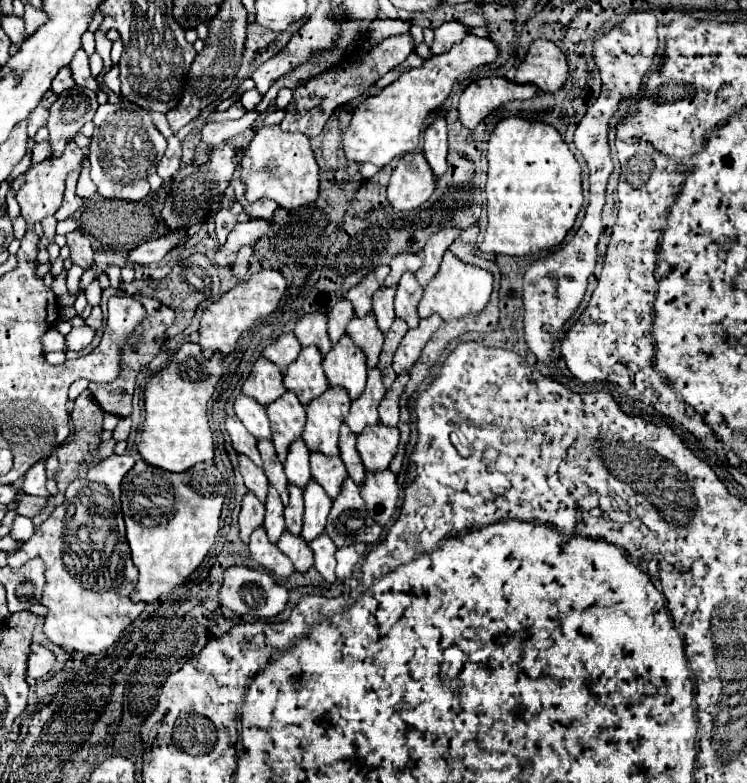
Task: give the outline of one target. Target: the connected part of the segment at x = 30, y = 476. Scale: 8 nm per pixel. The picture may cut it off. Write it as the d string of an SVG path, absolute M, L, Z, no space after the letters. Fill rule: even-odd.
M36 463L32 469L26 471L24 475L24 491L28 495L42 495L48 497L48 489L46 489L46 469L44 463Z

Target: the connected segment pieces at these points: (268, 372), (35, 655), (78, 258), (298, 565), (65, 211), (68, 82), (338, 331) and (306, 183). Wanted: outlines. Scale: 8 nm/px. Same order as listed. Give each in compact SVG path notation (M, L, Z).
M260 357L252 367L250 377L242 385L242 393L264 407L274 403L276 399L280 399L280 395L286 393L286 387L282 385L282 371L278 367L272 367L268 359Z
M32 643L32 651L30 651L30 659L28 659L28 677L30 679L40 679L48 673L52 673L56 669L56 655L38 645L38 643Z
M72 231L66 235L68 247L70 247L70 259L74 265L80 265L82 269L94 267L94 251L90 239L82 231Z
M288 531L282 533L280 541L278 541L278 549L288 555L288 559L294 563L294 569L298 573L306 573L312 565L314 565L314 557L312 557L312 551L310 547L304 543L302 537L296 537L296 535L290 535Z
M76 169L74 173L68 175L66 179L66 193L64 193L64 201L60 205L60 209L54 213L56 221L64 221L64 219L70 219L74 217L74 213L86 203L84 197L78 197L76 195L76 181L78 181L78 175L80 175L80 169Z
M62 67L62 69L58 71L58 75L54 77L54 81L52 81L52 91L54 91L54 93L62 93L62 91L72 89L72 87L76 87L76 81L74 81L74 77L72 77L70 67Z
M346 299L338 301L332 307L332 311L328 313L328 335L330 335L332 343L340 341L340 337L346 333L348 323L352 321L352 317L354 317L354 309L352 309L352 303L348 303Z
M278 125L260 127L240 161L240 181L246 187L246 201L274 199L282 209L298 209L318 199L318 163L310 139L300 133L284 133Z

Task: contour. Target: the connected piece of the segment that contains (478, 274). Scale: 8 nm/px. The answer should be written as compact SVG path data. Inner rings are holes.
M446 251L436 279L432 279L428 287L424 287L424 295L418 305L418 315L430 317L438 313L444 321L450 321L450 319L458 319L470 313L480 313L486 307L490 293L492 293L492 273L490 271L462 263L450 251Z

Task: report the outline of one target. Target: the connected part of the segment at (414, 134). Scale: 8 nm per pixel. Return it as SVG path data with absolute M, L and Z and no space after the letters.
M466 35L448 53L424 61L424 65L418 69L404 71L392 85L356 107L350 127L344 135L346 157L356 163L374 163L378 167L386 167L392 159L412 153L418 147L418 139L428 115L432 115L448 99L456 79L480 65L494 63L496 57L498 47L488 37Z

